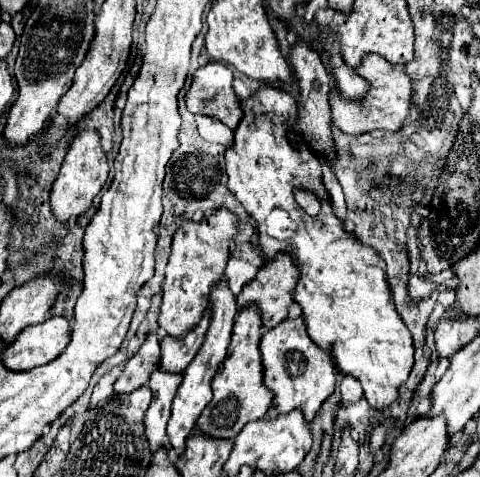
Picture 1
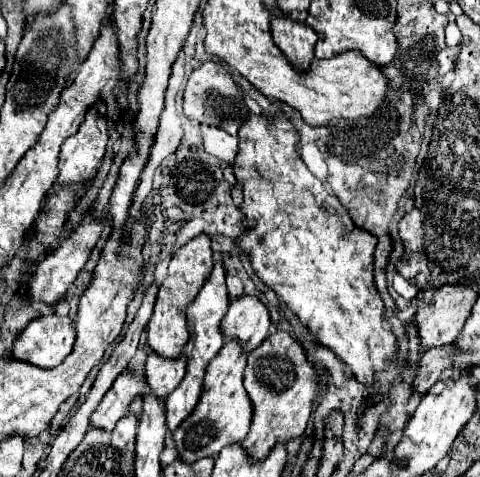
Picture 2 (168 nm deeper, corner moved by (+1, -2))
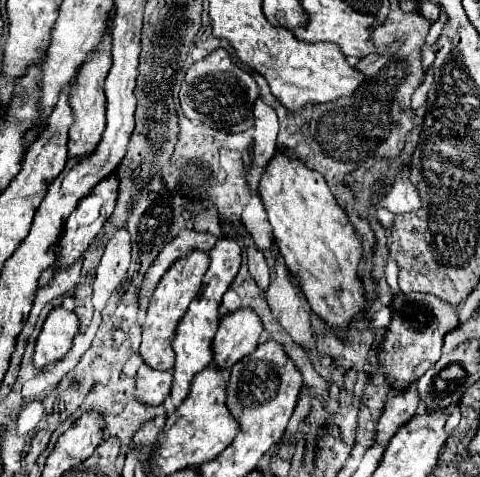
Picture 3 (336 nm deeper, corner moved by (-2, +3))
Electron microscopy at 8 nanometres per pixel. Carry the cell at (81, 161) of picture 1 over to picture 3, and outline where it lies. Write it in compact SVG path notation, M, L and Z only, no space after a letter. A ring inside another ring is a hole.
M107 30L103 34L103 42L99 44L99 50L95 50L89 58L89 62L85 62L79 68L79 74L75 76L71 88L67 90L69 94L69 106L73 112L73 126L69 128L69 156L77 158L77 156L85 156L91 154L91 150L95 150L95 146L99 144L103 130L105 130L105 92L103 92L103 82L109 74L111 68L111 32Z

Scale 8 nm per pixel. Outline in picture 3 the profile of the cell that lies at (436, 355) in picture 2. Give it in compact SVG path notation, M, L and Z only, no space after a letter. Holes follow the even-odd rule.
M415 382L397 396L391 396L383 410L383 418L379 420L379 428L375 430L375 444L389 442L389 438L403 426L403 422L415 416L417 406L419 406L419 396L415 390Z

